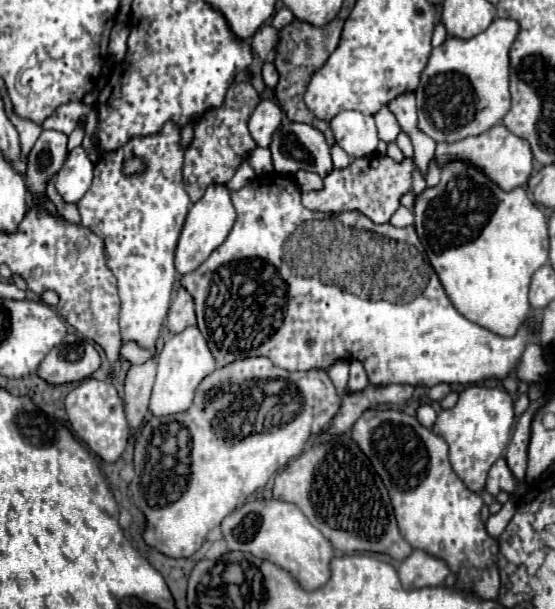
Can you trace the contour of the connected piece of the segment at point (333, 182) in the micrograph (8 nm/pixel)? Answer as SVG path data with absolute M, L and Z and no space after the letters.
M364 156L354 158L348 168L334 168L324 176L324 186L320 190L304 192L302 204L308 210L320 210L320 212L346 212L346 210L358 210L366 216L370 216L376 224L386 224L390 216L398 210L400 198L412 190L412 174L414 174L414 160L404 158L402 162L392 160L390 156Z

